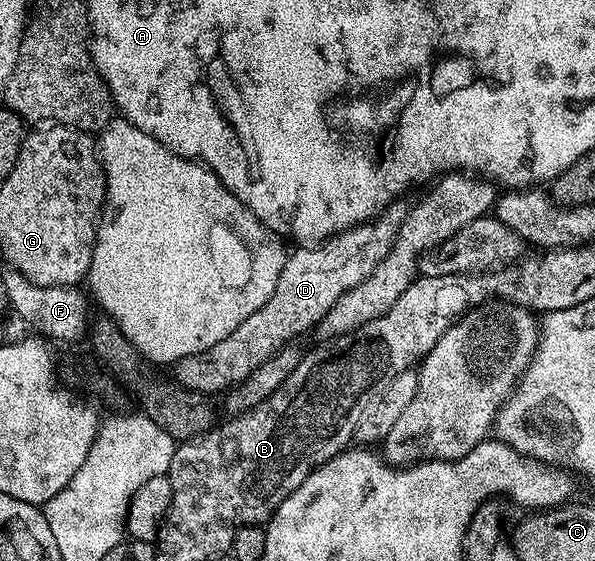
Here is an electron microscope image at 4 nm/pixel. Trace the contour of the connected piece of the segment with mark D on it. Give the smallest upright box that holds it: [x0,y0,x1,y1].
[176,204,406,396]

